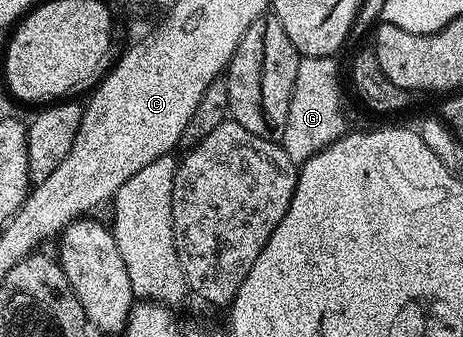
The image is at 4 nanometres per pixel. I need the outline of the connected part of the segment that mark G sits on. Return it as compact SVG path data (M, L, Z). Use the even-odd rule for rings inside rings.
M303 56L294 81L294 93L290 97L290 113L286 121L286 133L282 140L285 153L290 161L303 165L307 159L325 151L335 139L345 134L344 103L340 100L340 79L338 65L333 56L320 58Z

